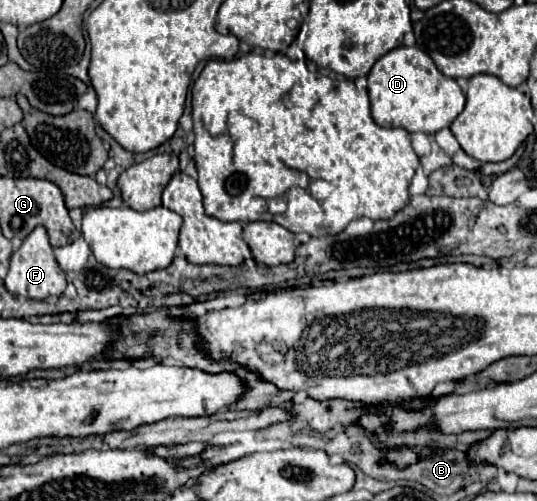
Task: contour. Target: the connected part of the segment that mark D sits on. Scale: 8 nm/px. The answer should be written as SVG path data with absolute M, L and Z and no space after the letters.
M400 45L380 57L368 73L368 95L372 117L380 127L402 127L410 133L436 133L462 113L464 93L456 79L444 77L434 61L418 47Z

